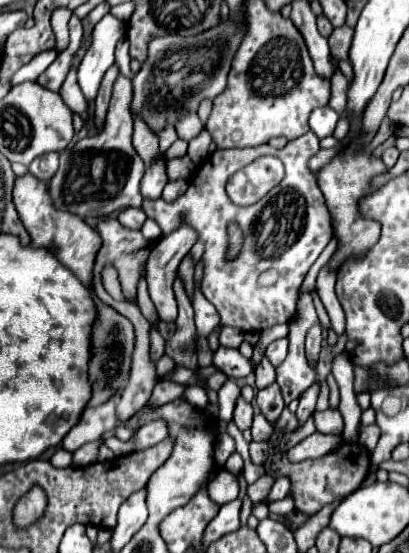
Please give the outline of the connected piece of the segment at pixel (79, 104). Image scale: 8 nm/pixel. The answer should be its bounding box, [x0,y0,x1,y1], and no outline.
[59,67,89,121]

